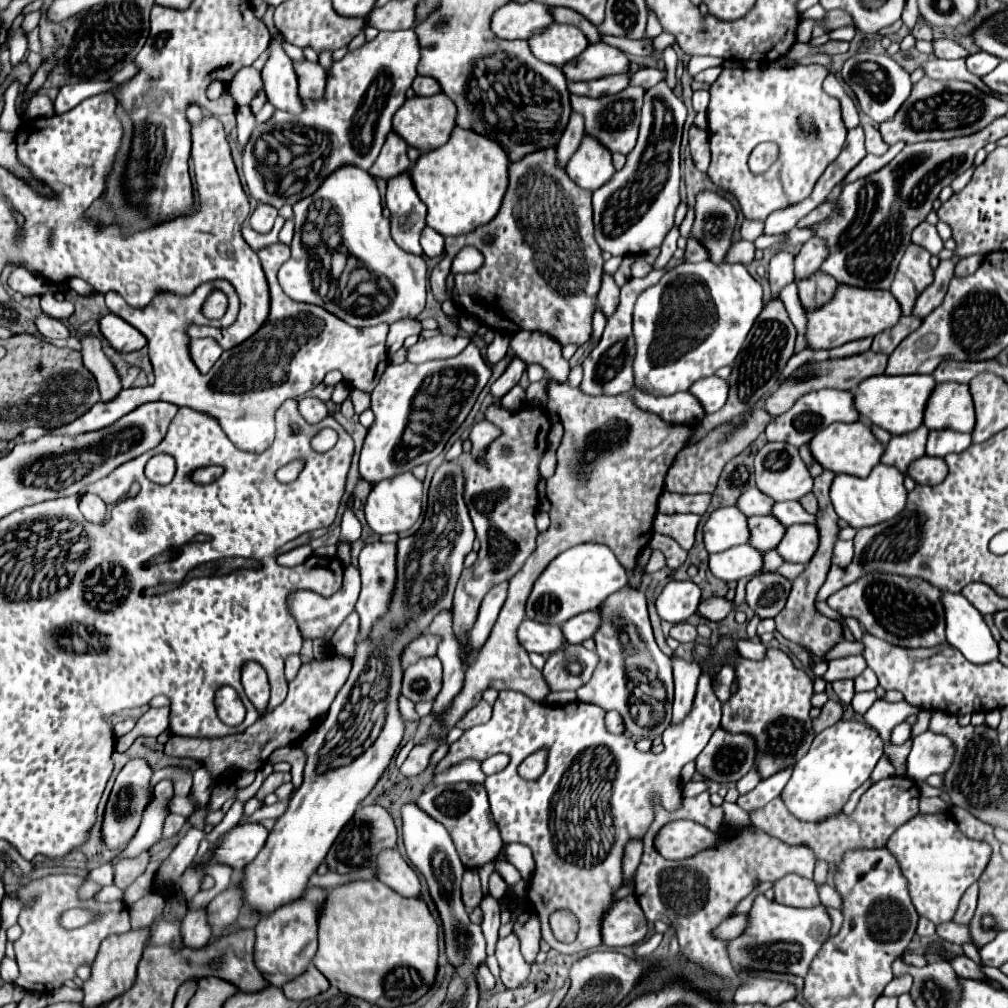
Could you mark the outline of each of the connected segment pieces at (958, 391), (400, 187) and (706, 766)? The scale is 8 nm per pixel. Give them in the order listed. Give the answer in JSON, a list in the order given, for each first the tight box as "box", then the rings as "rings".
[{"box":[924,381,974,433],"rings":[[[944,381],[936,383],[924,411],[924,425],[928,429],[954,429],[970,433],[974,429],[974,405],[968,385]]]},{"box":[386,173,426,255],"rings":[[[402,173],[388,181],[386,205],[390,209],[392,239],[400,249],[412,255],[422,255],[418,243],[422,227],[426,227],[426,205],[420,201],[418,193],[412,187],[408,173]]]},{"box":[696,727,756,783],"rings":[[[718,727],[698,755],[696,771],[714,783],[736,783],[754,767],[754,745],[756,741],[752,735],[728,733]]]}]

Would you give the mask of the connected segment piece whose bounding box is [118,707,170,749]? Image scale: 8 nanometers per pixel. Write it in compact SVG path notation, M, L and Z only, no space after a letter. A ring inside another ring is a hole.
M160 707L160 709L148 709L136 723L134 731L126 735L124 739L118 741L118 749L128 749L128 745L138 737L138 735L148 735L148 737L158 737L168 729L168 715L170 707Z

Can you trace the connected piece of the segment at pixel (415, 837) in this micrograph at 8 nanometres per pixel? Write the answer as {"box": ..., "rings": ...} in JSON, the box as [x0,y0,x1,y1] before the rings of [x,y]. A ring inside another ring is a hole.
{"box":[402,803,486,965],"rings":[[[406,803],[402,807],[402,821],[404,821],[402,829],[404,829],[404,843],[406,843],[408,857],[414,863],[414,867],[424,875],[424,879],[428,883],[430,897],[432,897],[432,901],[440,913],[440,919],[442,919],[448,963],[452,963],[452,965],[480,965],[486,959],[486,941],[482,939],[480,925],[474,925],[468,919],[468,911],[462,903],[460,881],[462,881],[462,875],[466,869],[456,853],[456,847],[454,847],[448,831],[444,829],[444,825],[440,825],[426,813],[418,811],[416,803]]]}

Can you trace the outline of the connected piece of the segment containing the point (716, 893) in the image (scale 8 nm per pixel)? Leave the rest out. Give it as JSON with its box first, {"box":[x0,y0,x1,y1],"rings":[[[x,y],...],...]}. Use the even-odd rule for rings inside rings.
{"box":[636,793,816,989],"rings":[[[702,793],[692,799],[684,799],[678,811],[666,811],[662,809],[660,803],[656,803],[654,809],[656,809],[656,817],[648,833],[644,835],[644,853],[642,853],[640,867],[636,871],[636,899],[644,913],[662,913],[664,921],[678,923],[678,943],[684,959],[692,961],[702,971],[708,971],[720,977],[724,981],[722,983],[724,989],[738,989],[740,981],[734,979],[734,973],[726,955],[726,941],[714,939],[712,929],[720,925],[724,919],[728,919],[734,907],[746,895],[750,895],[756,883],[776,881],[790,871],[796,871],[802,877],[812,879],[816,857],[808,845],[788,845],[776,837],[770,837],[758,827],[746,827],[746,829],[740,829],[738,835],[734,833],[720,845],[700,851],[694,857],[670,861],[670,859],[664,859],[654,847],[654,837],[660,831],[660,827],[664,827],[664,823],[670,823],[674,819],[692,819],[696,823],[706,825],[714,833],[722,833],[726,829],[724,811],[722,807],[714,807],[710,803],[708,793]]]}

